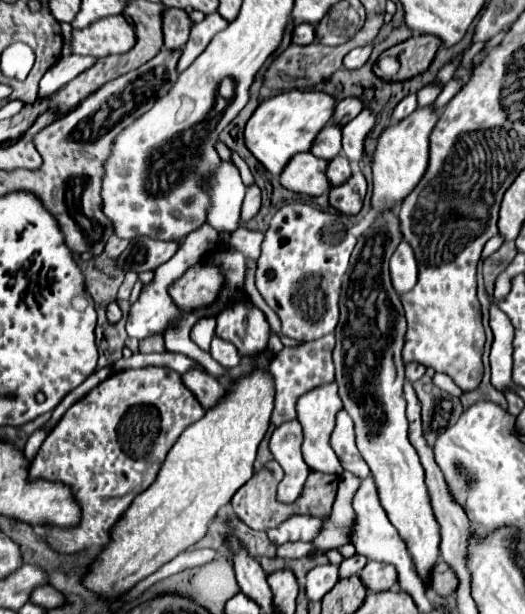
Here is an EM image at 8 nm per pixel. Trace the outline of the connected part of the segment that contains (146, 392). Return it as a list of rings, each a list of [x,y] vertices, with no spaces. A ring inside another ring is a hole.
[[[142,367],[114,373],[98,387],[94,387],[86,397],[76,401],[64,413],[58,425],[50,431],[50,437],[46,437],[46,441],[42,443],[42,449],[38,451],[36,459],[32,459],[28,473],[30,481],[46,479],[68,483],[68,487],[74,493],[74,499],[82,509],[82,521],[76,527],[42,527],[42,535],[46,537],[50,549],[54,549],[56,553],[72,555],[78,551],[86,551],[90,547],[104,547],[110,539],[112,525],[128,509],[130,501],[154,483],[170,447],[176,443],[182,431],[188,425],[202,419],[204,413],[204,407],[182,383],[180,373],[168,367]]]

